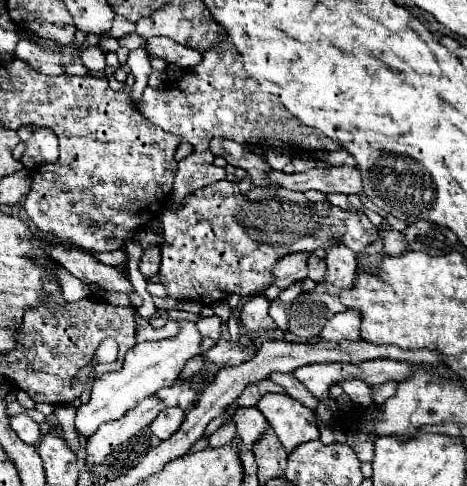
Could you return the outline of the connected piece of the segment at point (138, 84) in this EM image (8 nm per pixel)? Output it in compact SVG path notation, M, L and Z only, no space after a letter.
M137 48L137 50L131 50L129 52L129 58L127 58L127 64L131 68L131 72L135 74L135 84L131 86L133 88L133 96L135 96L135 102L139 100L143 88L147 86L147 78L149 74L153 72L151 70L151 64L149 64L149 54L145 48Z

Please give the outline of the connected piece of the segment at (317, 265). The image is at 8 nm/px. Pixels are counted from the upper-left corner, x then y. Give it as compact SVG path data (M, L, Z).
M311 254L309 260L307 260L307 266L309 266L309 278L313 282L323 282L327 278L327 264L325 264L325 260L321 260L321 258Z

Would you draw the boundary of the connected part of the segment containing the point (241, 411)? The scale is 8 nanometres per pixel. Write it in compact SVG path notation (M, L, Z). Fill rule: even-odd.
M243 406L235 410L233 422L237 426L237 436L243 440L243 444L247 448L251 448L255 444L255 440L263 434L263 430L267 428L265 416L259 412L259 408L255 406Z

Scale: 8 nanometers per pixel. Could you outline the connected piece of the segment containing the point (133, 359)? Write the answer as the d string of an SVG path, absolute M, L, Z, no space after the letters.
M183 320L181 332L177 336L165 338L159 342L135 344L135 348L131 348L131 352L127 352L125 364L119 372L109 372L107 376L93 380L93 390L91 390L89 402L85 406L77 408L75 428L83 436L91 436L103 422L115 420L115 418L123 416L127 410L131 410L143 396L149 396L149 394L157 392L159 388L165 388L171 382L175 382L179 378L185 362L199 352L201 338L203 336L199 334L197 326L189 320Z

